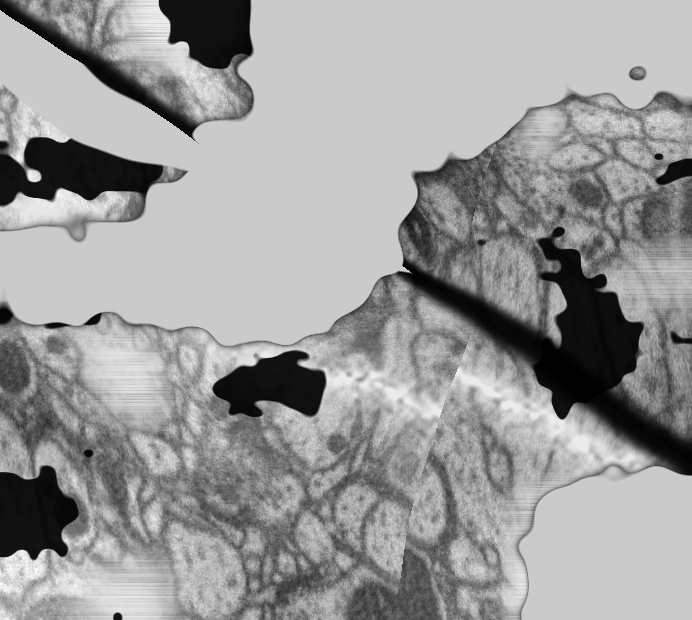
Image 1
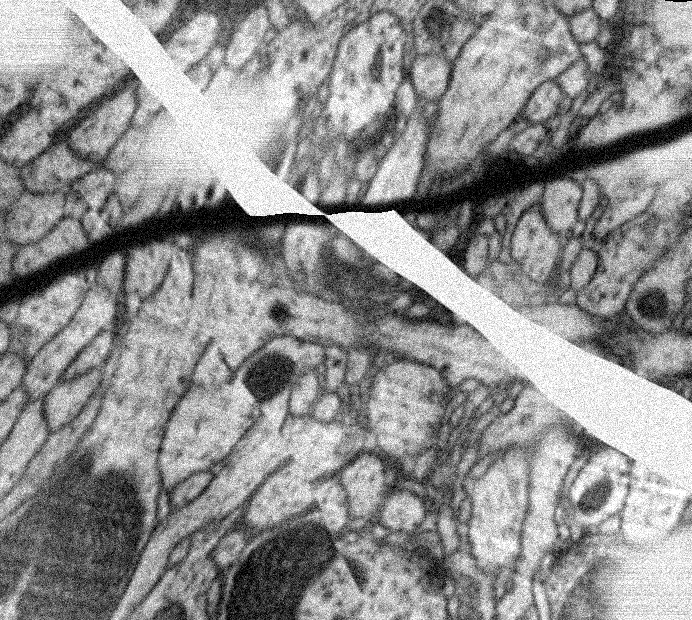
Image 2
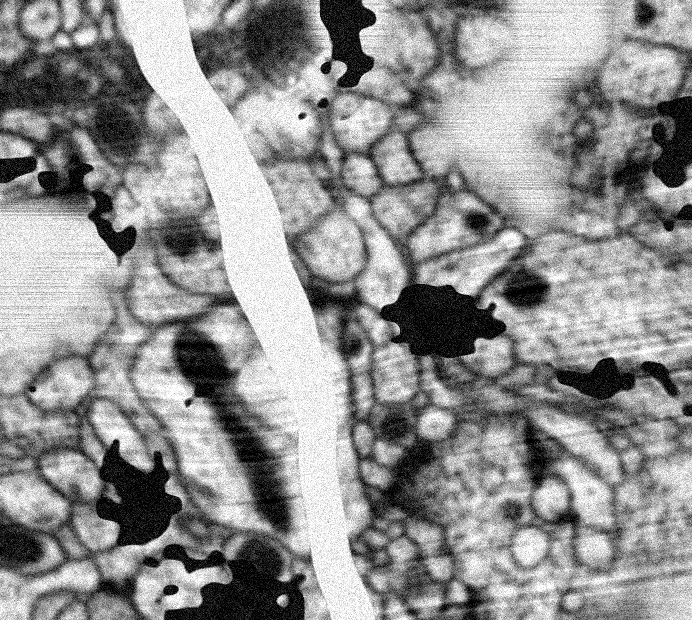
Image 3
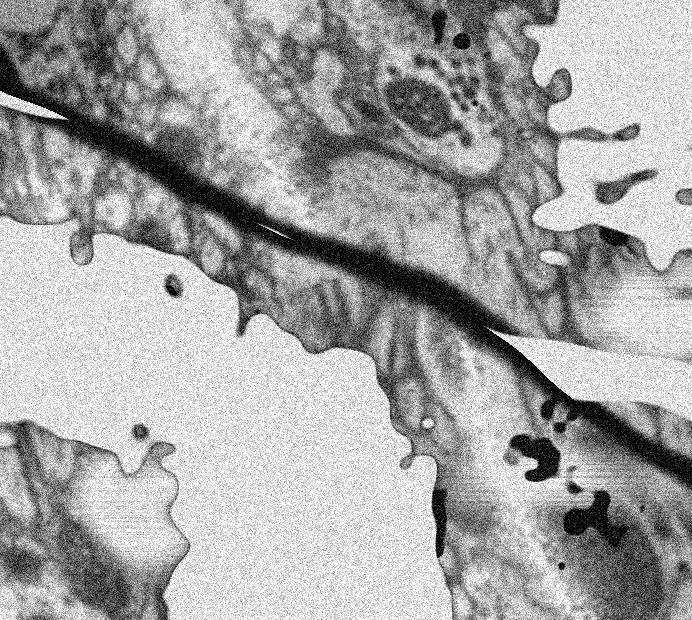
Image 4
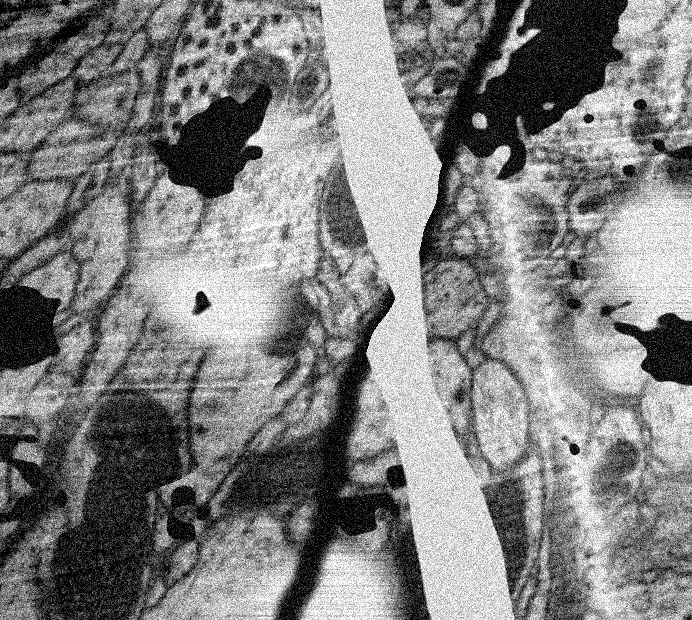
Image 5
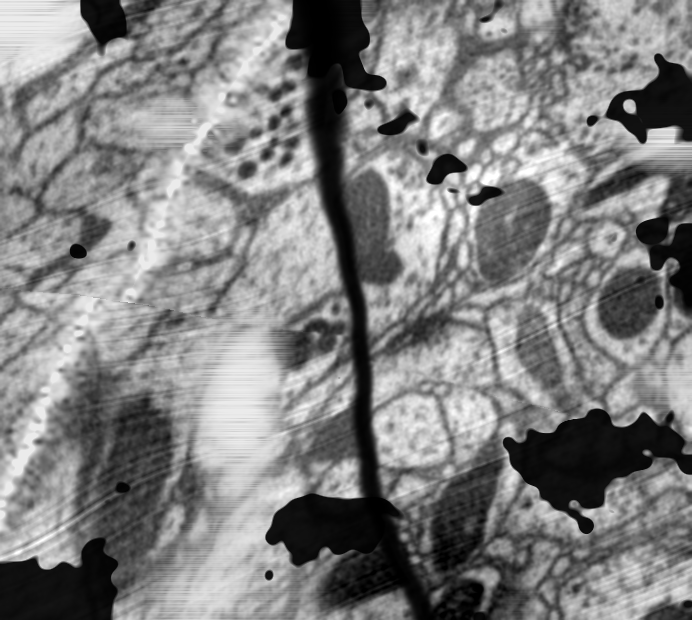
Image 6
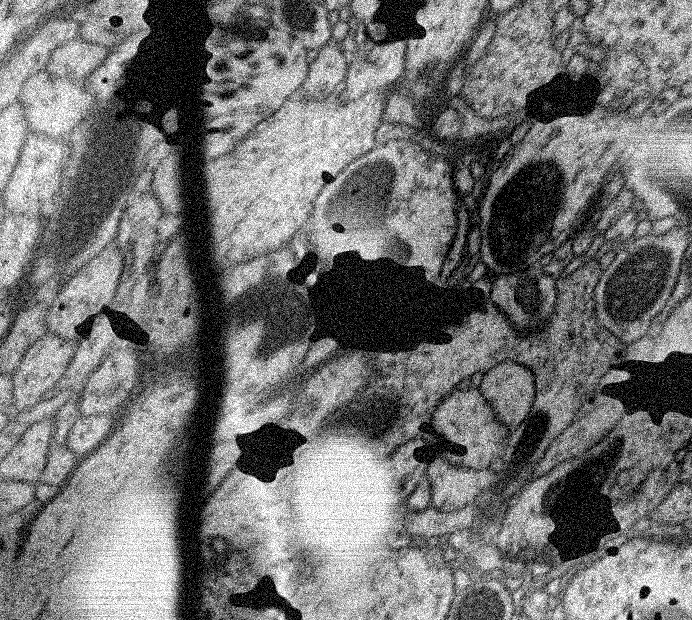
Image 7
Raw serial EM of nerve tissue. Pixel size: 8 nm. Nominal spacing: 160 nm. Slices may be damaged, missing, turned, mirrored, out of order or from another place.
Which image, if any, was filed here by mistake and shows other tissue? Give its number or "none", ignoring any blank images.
3

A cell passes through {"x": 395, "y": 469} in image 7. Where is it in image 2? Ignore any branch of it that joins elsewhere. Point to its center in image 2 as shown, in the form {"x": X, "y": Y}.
{"x": 363, "y": 476}

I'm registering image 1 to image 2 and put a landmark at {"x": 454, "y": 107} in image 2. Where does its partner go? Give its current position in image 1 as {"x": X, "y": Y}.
{"x": 235, "y": 107}

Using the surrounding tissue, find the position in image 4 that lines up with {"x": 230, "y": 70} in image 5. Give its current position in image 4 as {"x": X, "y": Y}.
{"x": 442, "y": 91}

